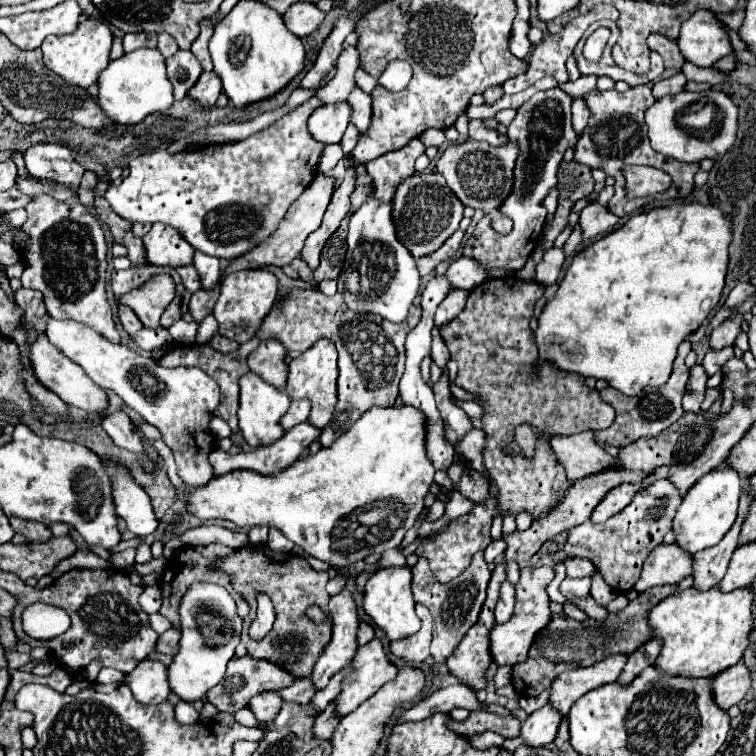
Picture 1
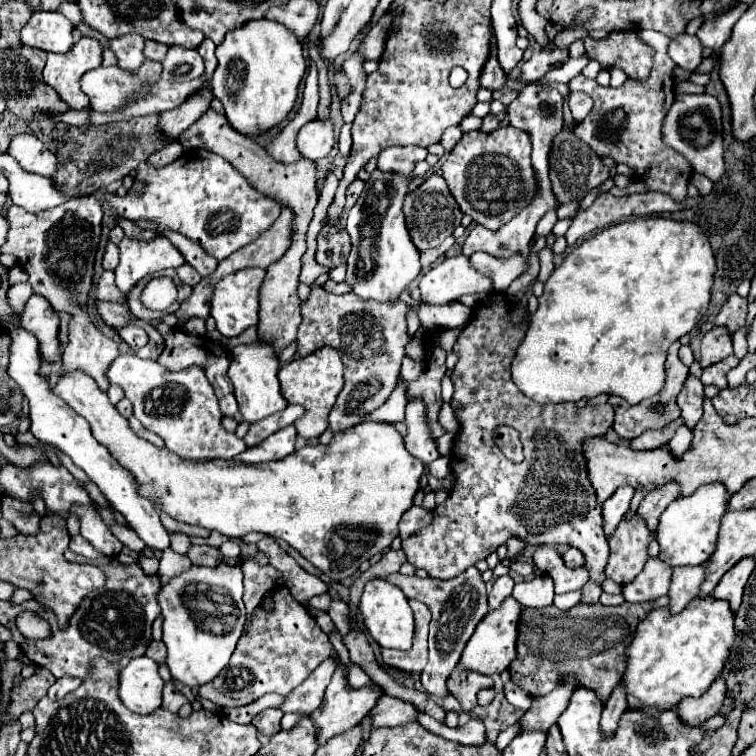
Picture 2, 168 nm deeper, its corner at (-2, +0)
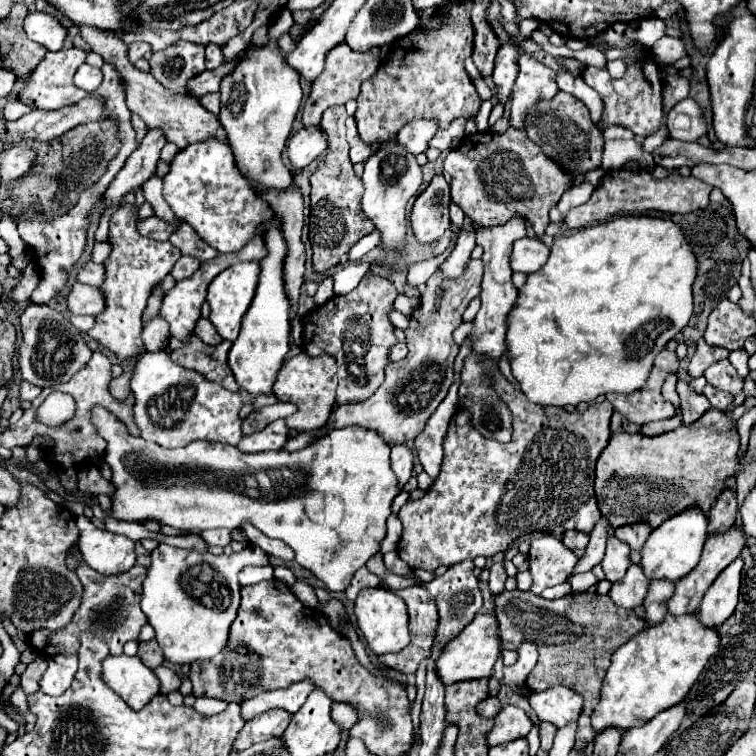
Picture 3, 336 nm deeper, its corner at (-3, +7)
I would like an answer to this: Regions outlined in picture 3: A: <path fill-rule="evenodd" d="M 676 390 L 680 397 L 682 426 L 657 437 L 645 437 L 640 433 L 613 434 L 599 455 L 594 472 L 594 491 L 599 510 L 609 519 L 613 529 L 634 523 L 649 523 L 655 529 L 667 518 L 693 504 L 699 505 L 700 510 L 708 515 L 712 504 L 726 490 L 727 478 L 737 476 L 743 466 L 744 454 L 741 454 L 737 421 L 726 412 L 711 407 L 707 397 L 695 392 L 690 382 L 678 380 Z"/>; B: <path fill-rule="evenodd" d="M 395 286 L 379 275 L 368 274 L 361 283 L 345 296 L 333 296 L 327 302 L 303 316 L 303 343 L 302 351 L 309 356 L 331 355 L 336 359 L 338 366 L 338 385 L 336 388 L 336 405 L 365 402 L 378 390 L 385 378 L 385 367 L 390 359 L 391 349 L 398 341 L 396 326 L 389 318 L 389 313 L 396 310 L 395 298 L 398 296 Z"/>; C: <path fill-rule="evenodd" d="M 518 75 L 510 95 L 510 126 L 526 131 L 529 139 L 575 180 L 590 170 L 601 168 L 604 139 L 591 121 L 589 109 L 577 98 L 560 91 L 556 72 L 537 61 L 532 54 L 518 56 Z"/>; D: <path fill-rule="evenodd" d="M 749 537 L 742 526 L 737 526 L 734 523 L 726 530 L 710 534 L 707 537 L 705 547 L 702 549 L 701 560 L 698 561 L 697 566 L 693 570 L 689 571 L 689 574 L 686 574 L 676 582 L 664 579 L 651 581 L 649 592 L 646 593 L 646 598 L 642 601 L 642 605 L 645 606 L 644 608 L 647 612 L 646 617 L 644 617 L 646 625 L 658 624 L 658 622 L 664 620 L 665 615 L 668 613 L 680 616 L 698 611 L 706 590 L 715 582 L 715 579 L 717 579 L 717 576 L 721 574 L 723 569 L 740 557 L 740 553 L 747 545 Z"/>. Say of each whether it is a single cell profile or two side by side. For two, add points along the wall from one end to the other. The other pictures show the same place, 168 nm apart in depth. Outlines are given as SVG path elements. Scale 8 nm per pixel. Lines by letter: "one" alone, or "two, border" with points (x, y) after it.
A: two, border (712, 407), (694, 421), (682, 425)
B: one
C: two, border (559, 90), (551, 99), (541, 99), (527, 113), (526, 130)
D: two, border (676, 582), (673, 592), (668, 597), (665, 605), (668, 612)

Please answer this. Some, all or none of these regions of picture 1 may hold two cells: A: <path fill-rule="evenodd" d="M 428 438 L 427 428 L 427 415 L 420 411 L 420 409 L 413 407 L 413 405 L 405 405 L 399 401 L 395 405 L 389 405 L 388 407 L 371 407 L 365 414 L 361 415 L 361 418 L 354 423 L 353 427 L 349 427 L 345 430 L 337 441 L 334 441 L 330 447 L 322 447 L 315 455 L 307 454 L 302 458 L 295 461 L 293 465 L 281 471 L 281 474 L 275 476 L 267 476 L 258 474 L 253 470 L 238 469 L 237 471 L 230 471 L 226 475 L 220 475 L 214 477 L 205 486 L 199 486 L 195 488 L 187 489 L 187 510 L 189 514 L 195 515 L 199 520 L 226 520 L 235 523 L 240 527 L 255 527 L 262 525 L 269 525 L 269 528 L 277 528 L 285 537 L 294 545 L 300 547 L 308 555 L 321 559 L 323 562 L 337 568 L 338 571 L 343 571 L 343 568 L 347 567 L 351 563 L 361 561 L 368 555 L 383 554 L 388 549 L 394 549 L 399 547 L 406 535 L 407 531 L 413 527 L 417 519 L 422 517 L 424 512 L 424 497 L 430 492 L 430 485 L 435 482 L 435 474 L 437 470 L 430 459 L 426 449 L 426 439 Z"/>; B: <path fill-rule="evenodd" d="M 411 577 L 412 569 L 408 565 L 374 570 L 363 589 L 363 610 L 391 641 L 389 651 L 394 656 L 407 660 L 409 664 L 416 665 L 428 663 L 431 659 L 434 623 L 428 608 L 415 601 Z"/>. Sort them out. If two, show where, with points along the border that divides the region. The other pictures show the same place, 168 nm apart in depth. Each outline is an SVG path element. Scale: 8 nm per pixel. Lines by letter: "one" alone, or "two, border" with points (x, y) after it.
A: one
B: two, border (416, 602), (414, 611), (420, 619), (419, 629), (412, 634), (397, 638), (391, 642)

